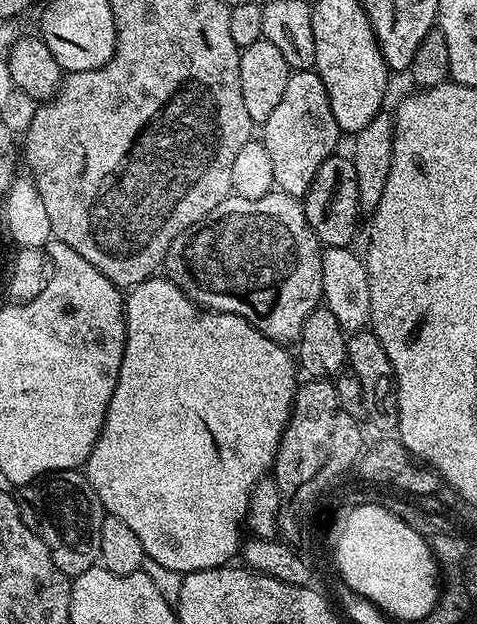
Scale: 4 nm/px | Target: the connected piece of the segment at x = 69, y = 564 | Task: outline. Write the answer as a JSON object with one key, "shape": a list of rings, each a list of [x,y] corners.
{"shape":[[[81,471],[51,472],[49,476],[33,480],[31,484],[23,484],[17,489],[16,499],[28,530],[32,530],[32,534],[36,534],[36,538],[48,546],[52,562],[56,562],[67,578],[84,574],[84,570],[99,563],[104,509]]]}

